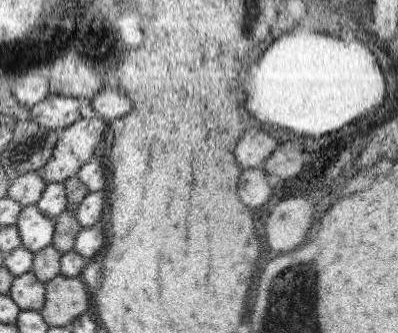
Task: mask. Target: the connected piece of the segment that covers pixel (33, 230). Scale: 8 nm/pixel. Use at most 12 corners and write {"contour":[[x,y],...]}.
{"contour":[[35,205],[17,221],[22,247],[53,243],[55,223]]}

